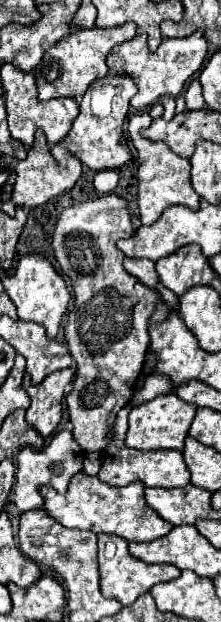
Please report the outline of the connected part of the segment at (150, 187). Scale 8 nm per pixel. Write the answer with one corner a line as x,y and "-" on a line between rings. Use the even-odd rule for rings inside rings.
148,113
134,115
128,127
130,139
138,151
138,163
140,163
136,179
138,179
138,211
140,211
142,225
152,225
154,221
158,221
162,211
170,205
186,205
194,211
200,207
200,197
198,193
194,193
190,183
190,161
172,153
166,143
154,143
142,137
141,131
148,128
147,123
151,122
151,119

